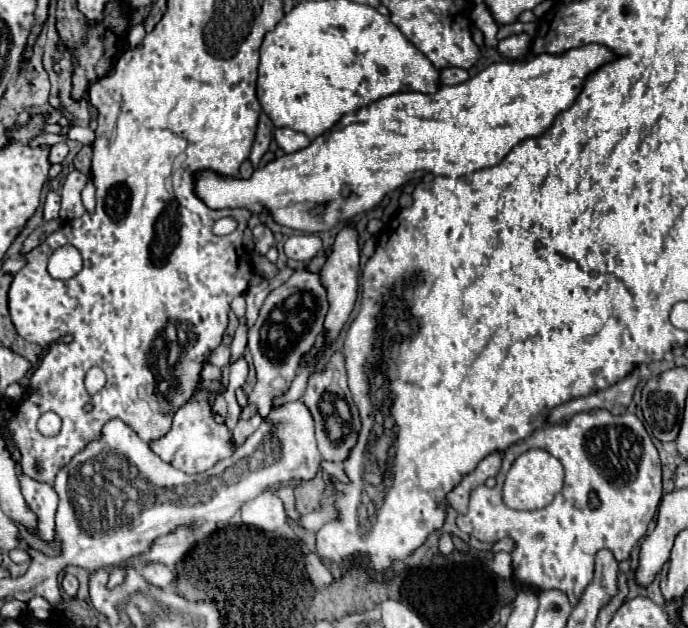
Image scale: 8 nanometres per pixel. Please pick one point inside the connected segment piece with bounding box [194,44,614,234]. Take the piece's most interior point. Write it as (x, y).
(349, 169)

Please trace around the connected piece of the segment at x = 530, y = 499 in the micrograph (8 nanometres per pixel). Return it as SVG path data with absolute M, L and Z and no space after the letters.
M530 450L528 454L518 456L518 460L512 464L510 474L506 476L502 488L502 498L504 504L512 510L538 510L552 502L552 498L562 490L562 484L564 484L564 468L560 460L548 452Z

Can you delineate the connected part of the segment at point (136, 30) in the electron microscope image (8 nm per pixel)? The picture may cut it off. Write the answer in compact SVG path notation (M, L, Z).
M143 24L132 27L128 35L128 43L132 46L128 46L128 48L135 48L144 39L145 35L146 31Z

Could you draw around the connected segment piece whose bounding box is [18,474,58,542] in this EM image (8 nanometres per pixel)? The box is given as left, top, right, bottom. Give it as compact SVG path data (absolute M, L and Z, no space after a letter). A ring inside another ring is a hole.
M26 474L18 476L22 494L28 502L28 506L36 512L38 516L38 532L46 542L56 542L54 534L54 512L58 506L58 496L50 484L38 482L28 478Z

